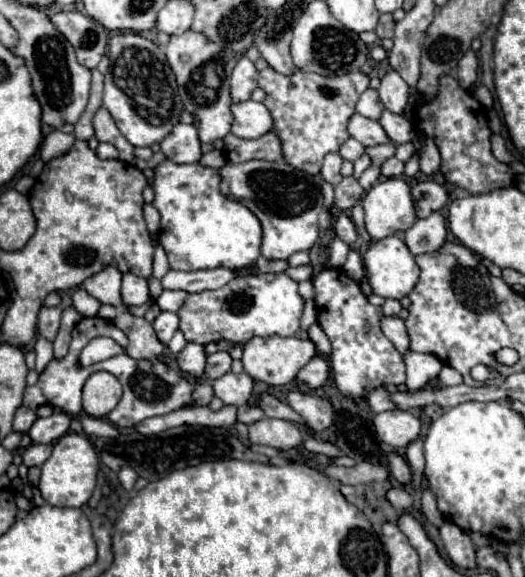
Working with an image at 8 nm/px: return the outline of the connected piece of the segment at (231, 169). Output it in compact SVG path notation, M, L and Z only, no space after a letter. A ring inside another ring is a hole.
M249 160L243 164L225 164L221 170L221 192L245 204L263 226L261 254L267 260L287 260L299 250L309 250L319 238L319 212L323 194L315 178L293 168L287 162Z

